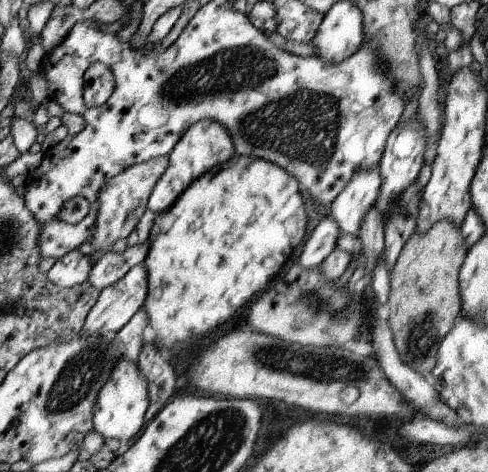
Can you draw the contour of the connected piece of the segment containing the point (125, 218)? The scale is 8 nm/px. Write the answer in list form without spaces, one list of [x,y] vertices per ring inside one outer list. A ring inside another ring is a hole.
[[[158,156],[140,164],[130,166],[130,168],[124,170],[122,174],[114,176],[114,178],[106,184],[105,188],[102,189],[100,196],[98,196],[100,212],[98,213],[97,220],[97,234],[91,242],[93,252],[89,256],[92,267],[106,252],[112,250],[112,246],[114,246],[118,240],[126,240],[126,238],[130,236],[130,232],[135,229],[140,217],[146,212],[150,194],[156,188],[157,182],[164,176],[167,168],[168,157]]]

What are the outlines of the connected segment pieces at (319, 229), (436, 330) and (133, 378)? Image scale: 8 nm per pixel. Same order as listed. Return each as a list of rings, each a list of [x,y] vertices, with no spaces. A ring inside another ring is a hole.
[[[327,216],[318,222],[318,225],[312,230],[312,234],[306,238],[302,254],[298,259],[298,266],[313,269],[319,266],[321,262],[336,248],[338,236],[340,236],[337,220]]]
[[[442,220],[424,234],[414,231],[391,270],[389,326],[402,362],[417,373],[429,376],[440,342],[461,316],[459,270],[466,255],[461,228]]]
[[[125,355],[114,366],[114,378],[106,382],[106,390],[98,394],[98,414],[94,414],[94,430],[104,438],[116,438],[127,445],[146,422],[146,410],[148,410],[148,386],[146,378],[141,374],[140,368]]]

